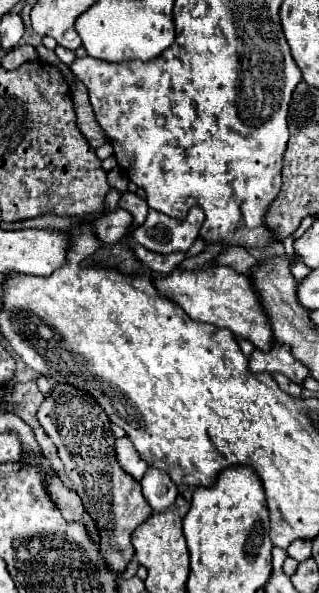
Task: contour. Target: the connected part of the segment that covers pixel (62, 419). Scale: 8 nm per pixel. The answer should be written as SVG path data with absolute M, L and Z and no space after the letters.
M58 382L50 396L46 396L40 404L38 422L58 446L66 476L74 482L74 490L82 498L86 512L100 528L100 552L106 564L114 574L122 574L134 556L130 536L144 520L150 518L152 508L142 496L140 482L136 482L116 460L116 436L110 430L108 414L88 392L78 390L72 384Z

